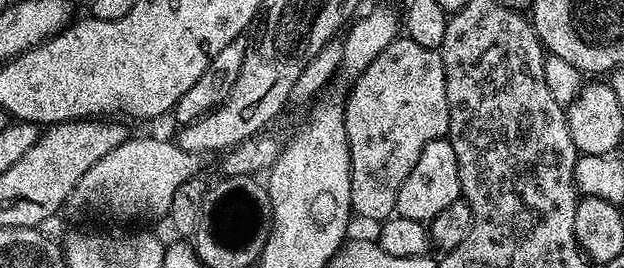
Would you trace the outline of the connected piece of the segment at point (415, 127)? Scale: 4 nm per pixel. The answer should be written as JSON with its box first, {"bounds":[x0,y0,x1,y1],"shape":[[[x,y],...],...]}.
{"bounds":[343,38,448,222],"shape":[[[398,38],[370,62],[365,72],[355,77],[352,89],[348,92],[348,100],[343,101],[344,121],[346,122],[346,138],[352,163],[352,181],[350,182],[350,198],[352,211],[364,220],[383,222],[396,211],[396,199],[402,182],[406,182],[406,174],[414,170],[414,162],[418,162],[418,154],[435,140],[443,140],[448,134],[448,103],[446,102],[446,76],[442,66],[442,58],[435,48],[418,46],[418,42],[407,38]]]}

